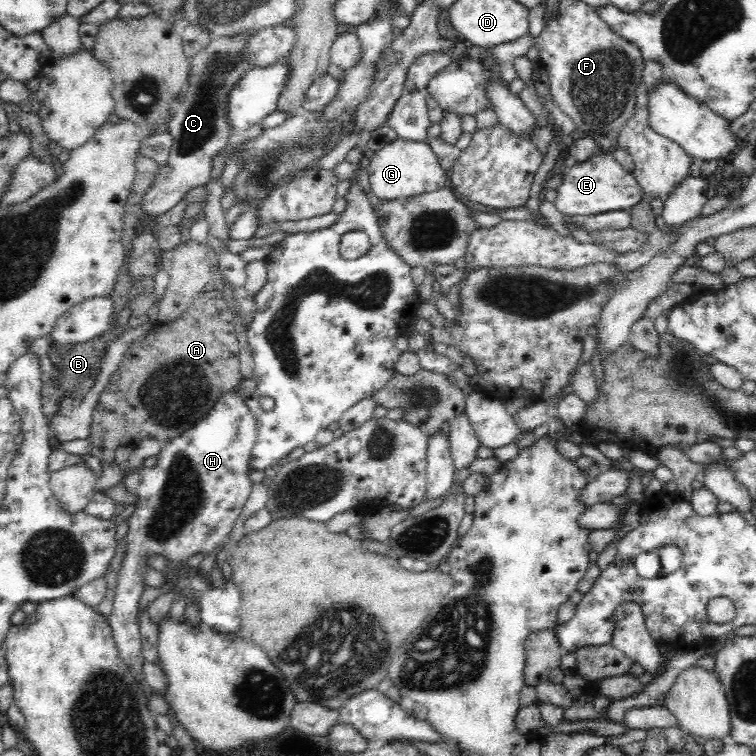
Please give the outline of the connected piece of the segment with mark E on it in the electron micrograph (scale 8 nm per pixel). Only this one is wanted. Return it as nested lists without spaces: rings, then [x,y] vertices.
[[[602,151],[591,156],[587,161],[568,169],[564,174],[560,171],[563,171],[563,167],[558,174],[563,178],[563,183],[556,188],[557,197],[553,203],[564,217],[580,218],[615,210],[628,211],[642,199],[641,190],[634,175],[624,171],[622,165],[616,161],[613,151],[607,153]]]

